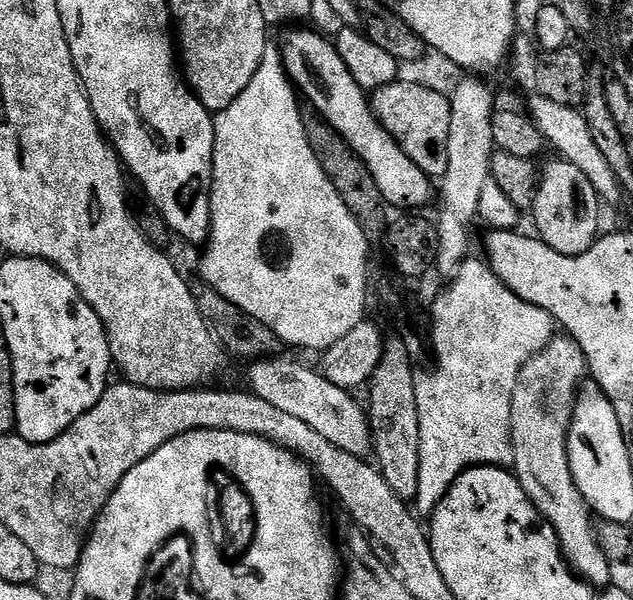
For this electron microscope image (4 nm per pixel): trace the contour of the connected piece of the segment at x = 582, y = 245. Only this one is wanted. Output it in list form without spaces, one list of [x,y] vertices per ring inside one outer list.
[[[553,157],[545,171],[543,167],[531,212],[538,227],[538,236],[547,245],[551,245],[551,249],[560,255],[587,253],[587,249],[591,249],[591,245],[597,242],[602,230],[601,207],[603,200],[595,193],[595,185],[591,185],[583,169],[575,169],[575,165],[560,157]]]

